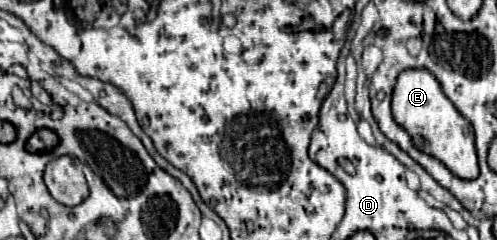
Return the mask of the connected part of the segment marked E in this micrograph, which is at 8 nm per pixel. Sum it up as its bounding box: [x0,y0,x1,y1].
[392,69,478,179]

